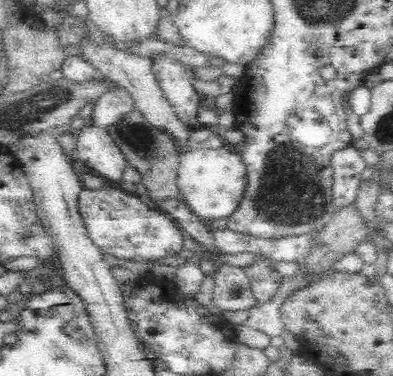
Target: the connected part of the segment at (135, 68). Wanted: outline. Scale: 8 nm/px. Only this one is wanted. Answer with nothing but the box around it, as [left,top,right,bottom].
[82,45,192,155]

